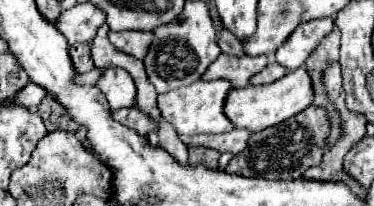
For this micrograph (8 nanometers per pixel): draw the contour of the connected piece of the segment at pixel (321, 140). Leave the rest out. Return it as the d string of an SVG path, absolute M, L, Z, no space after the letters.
M309 106L307 110L295 114L291 120L285 120L283 124L253 132L247 142L247 148L231 158L231 162L225 166L225 172L265 180L297 180L307 168L317 166L321 162L321 156L327 148L329 130L331 124L325 108Z

